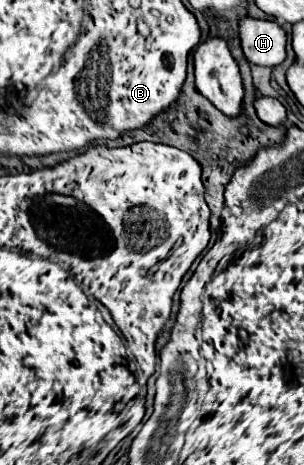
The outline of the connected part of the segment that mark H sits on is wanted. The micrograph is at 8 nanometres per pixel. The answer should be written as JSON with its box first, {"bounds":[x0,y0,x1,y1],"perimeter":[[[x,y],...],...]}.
{"bounds":[237,16,287,68],"perimeter":[[[249,16],[241,18],[237,24],[241,50],[249,64],[273,68],[285,60],[287,34],[279,24],[271,20],[255,20]]]}

